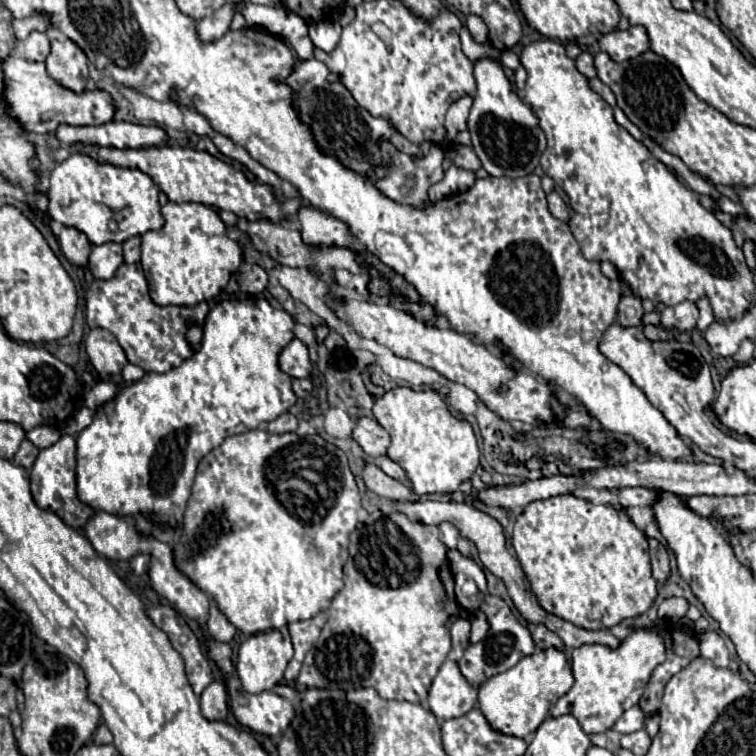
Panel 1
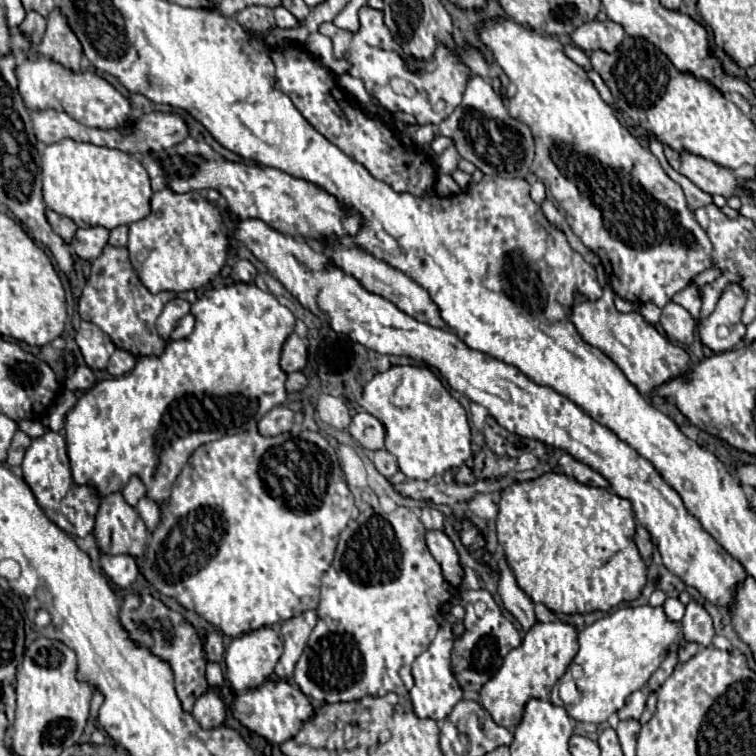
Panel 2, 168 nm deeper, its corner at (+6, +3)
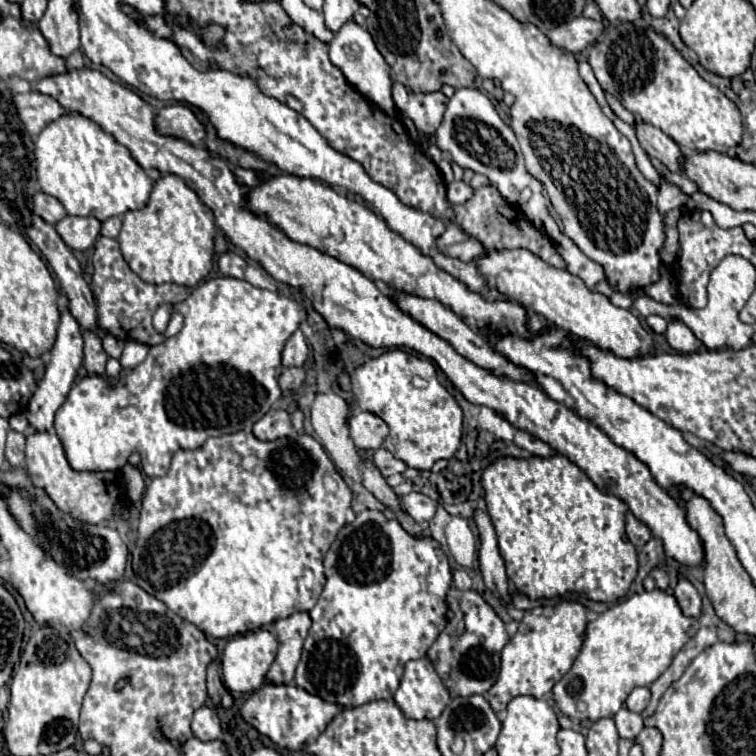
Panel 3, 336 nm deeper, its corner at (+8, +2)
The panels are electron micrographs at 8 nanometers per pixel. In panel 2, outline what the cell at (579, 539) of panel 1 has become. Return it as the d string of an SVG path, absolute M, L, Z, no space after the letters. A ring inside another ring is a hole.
M544 473L536 479L516 481L502 489L496 517L498 541L506 561L516 575L518 587L534 601L554 613L592 613L632 601L646 585L646 565L634 543L634 511L630 501L618 497L606 487L578 483L564 473Z

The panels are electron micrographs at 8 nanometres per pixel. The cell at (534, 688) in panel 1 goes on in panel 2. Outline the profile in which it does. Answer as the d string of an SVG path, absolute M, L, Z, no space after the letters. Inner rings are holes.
M564 621L534 623L532 629L524 635L524 643L504 657L500 671L480 689L480 705L492 715L498 725L514 731L514 725L522 721L522 705L526 705L530 697L550 699L550 689L564 675L576 651L578 633L574 625Z

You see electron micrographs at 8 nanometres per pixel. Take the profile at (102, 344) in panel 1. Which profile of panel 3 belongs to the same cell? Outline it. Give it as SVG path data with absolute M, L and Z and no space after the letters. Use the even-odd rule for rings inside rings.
M84 330L82 338L84 338L84 368L88 370L88 374L102 376L106 372L106 360L108 360L102 348L102 338L92 330Z

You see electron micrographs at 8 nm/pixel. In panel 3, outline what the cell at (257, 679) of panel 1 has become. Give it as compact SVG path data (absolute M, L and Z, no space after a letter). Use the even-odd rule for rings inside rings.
M256 630L256 632L248 632L244 636L234 636L228 640L224 654L222 654L222 680L224 686L230 692L254 692L258 690L264 680L266 680L266 672L270 668L270 664L276 658L276 650L278 650L278 642L276 636L268 630Z

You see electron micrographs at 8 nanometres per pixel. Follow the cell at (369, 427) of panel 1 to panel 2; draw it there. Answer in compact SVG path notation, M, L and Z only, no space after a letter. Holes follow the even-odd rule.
M366 411L356 413L352 417L350 435L364 449L376 451L376 449L382 449L384 447L384 425L376 417L372 417L370 413L366 413Z

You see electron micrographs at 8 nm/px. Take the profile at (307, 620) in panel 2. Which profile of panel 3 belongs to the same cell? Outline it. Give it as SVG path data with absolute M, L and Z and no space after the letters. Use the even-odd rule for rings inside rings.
M296 612L290 618L276 620L274 632L278 636L280 648L276 654L274 664L270 666L266 680L272 684L288 684L294 680L294 670L302 654L302 644L310 630L310 616L308 612Z

